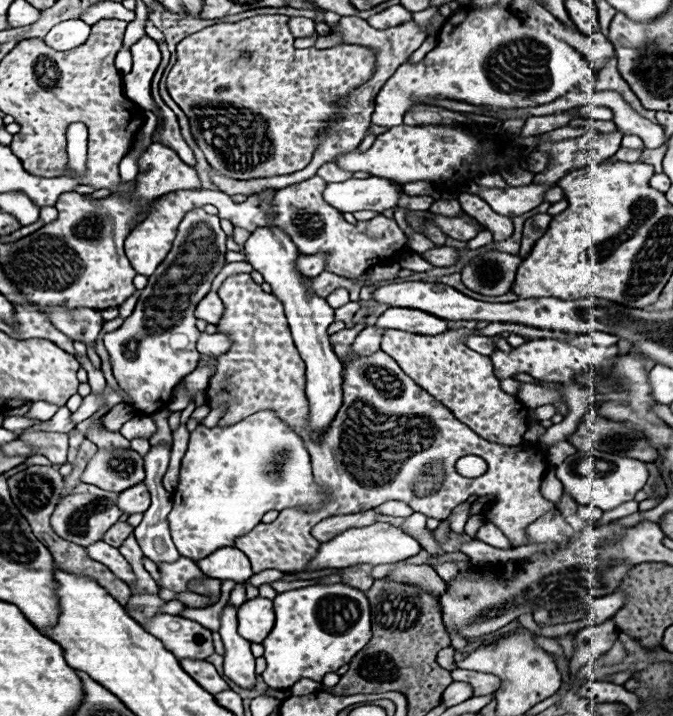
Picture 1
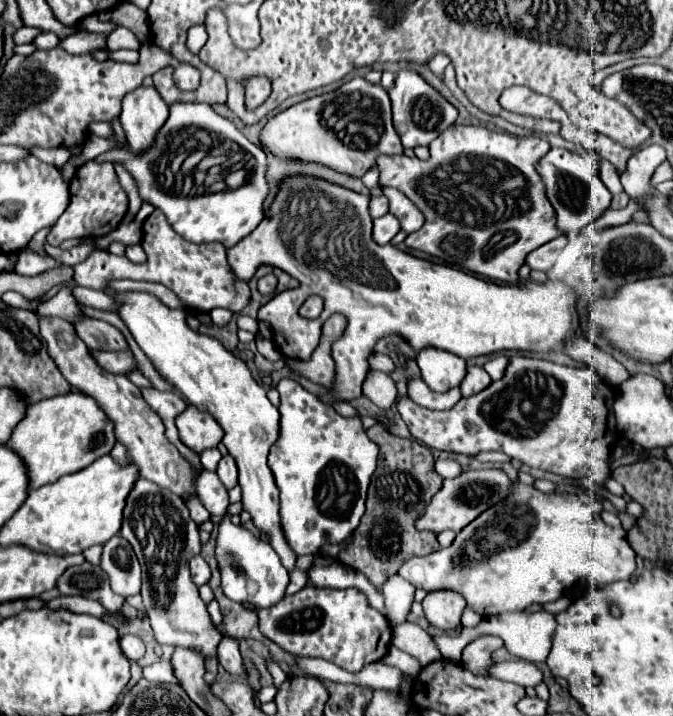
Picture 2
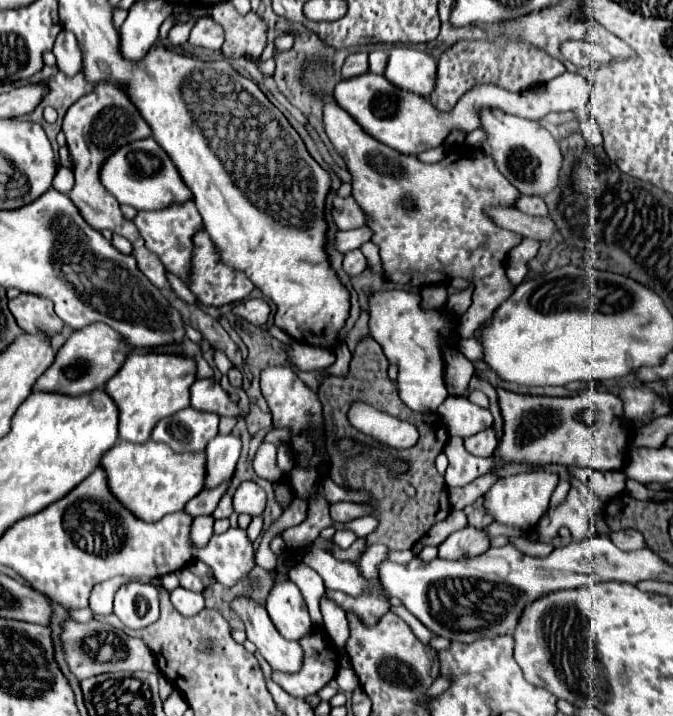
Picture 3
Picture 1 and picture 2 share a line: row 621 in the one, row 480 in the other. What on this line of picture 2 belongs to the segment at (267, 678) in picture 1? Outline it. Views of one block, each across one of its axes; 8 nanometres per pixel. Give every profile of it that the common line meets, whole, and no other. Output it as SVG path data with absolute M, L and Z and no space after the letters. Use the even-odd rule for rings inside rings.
M282 378L276 390L280 392L280 440L270 450L268 466L280 490L280 524L298 556L316 554L326 542L346 540L360 524L378 446L366 436L360 418L336 414L296 380Z

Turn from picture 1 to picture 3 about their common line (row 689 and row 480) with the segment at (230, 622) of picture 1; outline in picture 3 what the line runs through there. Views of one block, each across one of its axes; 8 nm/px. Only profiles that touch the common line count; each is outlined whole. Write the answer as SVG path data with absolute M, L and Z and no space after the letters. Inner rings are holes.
M252 480L242 482L234 492L234 512L238 514L262 514L266 504L266 492Z

